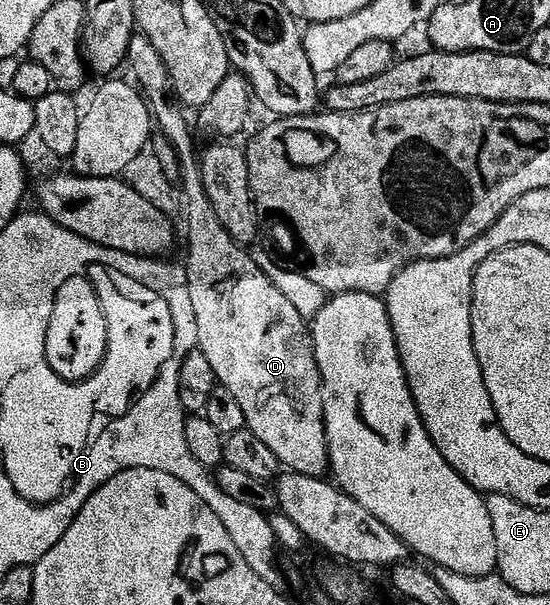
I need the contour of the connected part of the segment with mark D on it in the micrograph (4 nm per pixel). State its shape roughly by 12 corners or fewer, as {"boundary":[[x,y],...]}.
{"boundary":[[127,56],[187,198],[197,350],[287,471],[326,476],[308,320],[219,218],[167,67]]}

